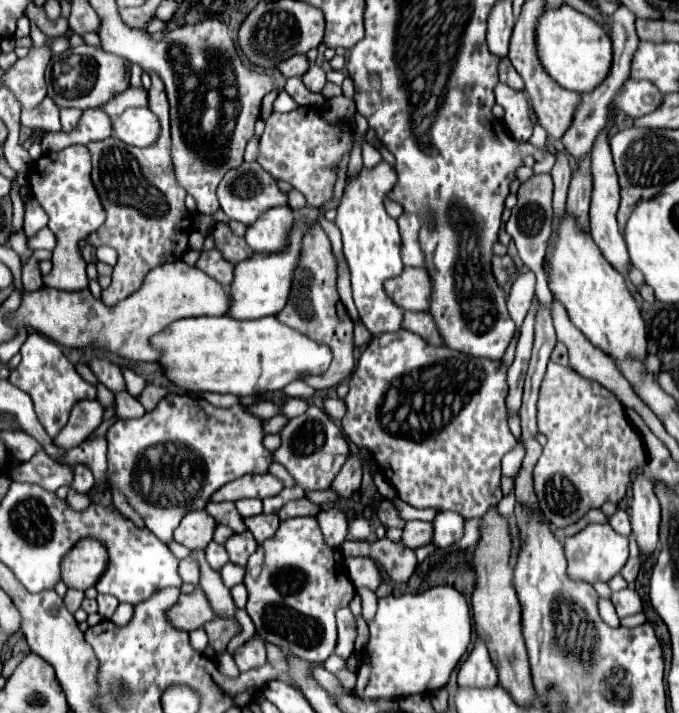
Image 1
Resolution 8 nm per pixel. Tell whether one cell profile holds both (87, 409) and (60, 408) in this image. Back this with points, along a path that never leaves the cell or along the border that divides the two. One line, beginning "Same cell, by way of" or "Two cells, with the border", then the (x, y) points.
Two cells, with the border (53, 439), (57, 435), (59, 435), (60, 430), (62, 430), (62, 428), (66, 426), (72, 408), (80, 400), (96, 399)

